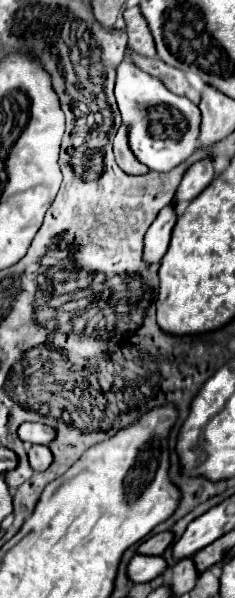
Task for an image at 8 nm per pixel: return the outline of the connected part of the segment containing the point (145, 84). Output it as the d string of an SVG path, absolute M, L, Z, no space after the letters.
M122 60L116 68L114 96L122 114L122 124L128 124L128 146L136 160L150 170L168 172L182 164L194 150L200 134L200 110L184 96L172 94L158 78L140 72L130 74L130 60Z

